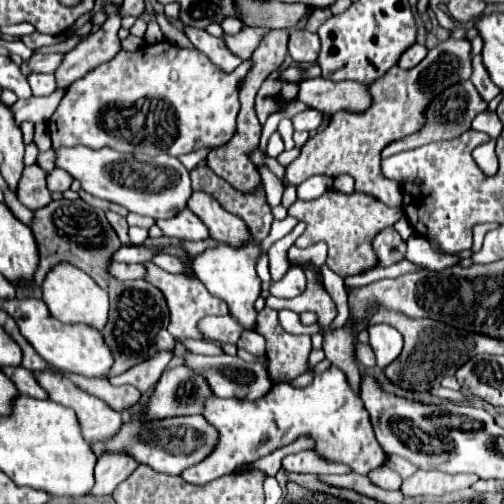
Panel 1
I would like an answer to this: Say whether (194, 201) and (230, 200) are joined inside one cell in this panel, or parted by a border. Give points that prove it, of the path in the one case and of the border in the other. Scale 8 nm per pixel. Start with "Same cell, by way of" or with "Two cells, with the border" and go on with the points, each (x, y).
Two cells, with the border (194, 191), (210, 194), (227, 212), (238, 216), (240, 221), (246, 224), (246, 229), (250, 232), (252, 241)

